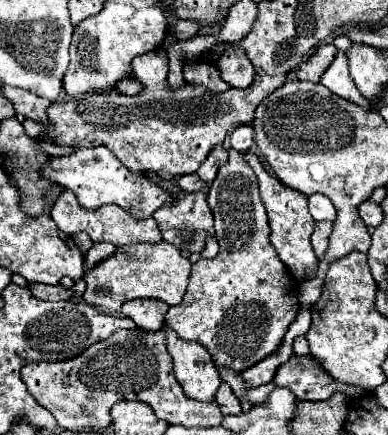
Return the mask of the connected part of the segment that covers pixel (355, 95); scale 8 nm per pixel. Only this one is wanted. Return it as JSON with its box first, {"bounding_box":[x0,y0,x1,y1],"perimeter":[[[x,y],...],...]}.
{"bounding_box":[321,51,371,109],"perimeter":[[[343,51],[337,53],[335,61],[331,63],[331,67],[323,73],[321,83],[335,95],[363,107],[363,109],[371,109],[371,105],[367,103],[367,99],[361,95],[361,91],[355,87],[349,71],[347,71],[347,55]]]}

